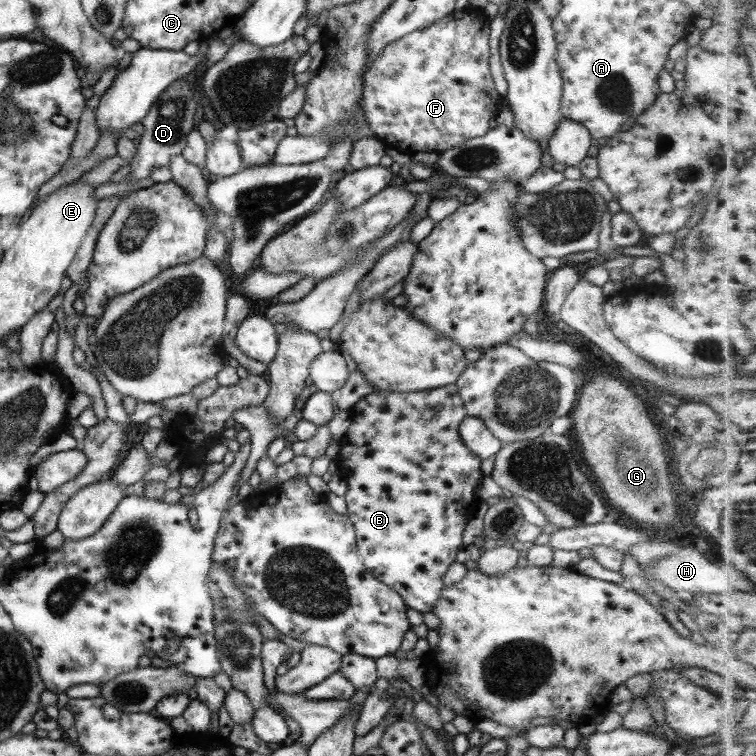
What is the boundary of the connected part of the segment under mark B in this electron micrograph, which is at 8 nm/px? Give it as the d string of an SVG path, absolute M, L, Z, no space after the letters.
M448 384L447 386L421 392L371 392L363 398L359 398L349 409L349 414L351 424L347 427L344 438L340 441L340 451L335 462L338 466L336 471L338 476L342 477L347 484L343 497L346 502L347 518L354 528L356 553L364 569L373 578L392 588L401 597L406 607L413 608L413 610L420 613L431 612L443 587L441 577L447 567L455 561L455 553L463 547L461 545L461 532L463 532L463 527L468 520L473 518L472 514L477 510L479 500L475 497L473 490L480 484L483 477L479 470L481 460L473 456L459 439L458 426L465 416L465 411L457 387L455 384Z

